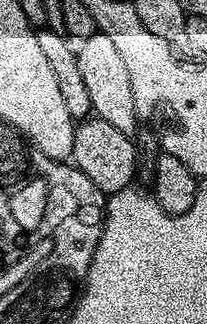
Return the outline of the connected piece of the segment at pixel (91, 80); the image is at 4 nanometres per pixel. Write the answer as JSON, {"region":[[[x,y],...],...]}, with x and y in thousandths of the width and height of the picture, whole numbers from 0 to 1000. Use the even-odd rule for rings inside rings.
{"region":[[[459,102],[396,120],[372,142],[372,210],[430,281],[430,321],[454,361],[507,370],[507,383],[546,383],[565,407],[647,417],[676,398],[681,367],[662,346],[662,321],[643,309],[643,272],[623,259],[623,222],[604,213],[589,176],[527,111]]]}

